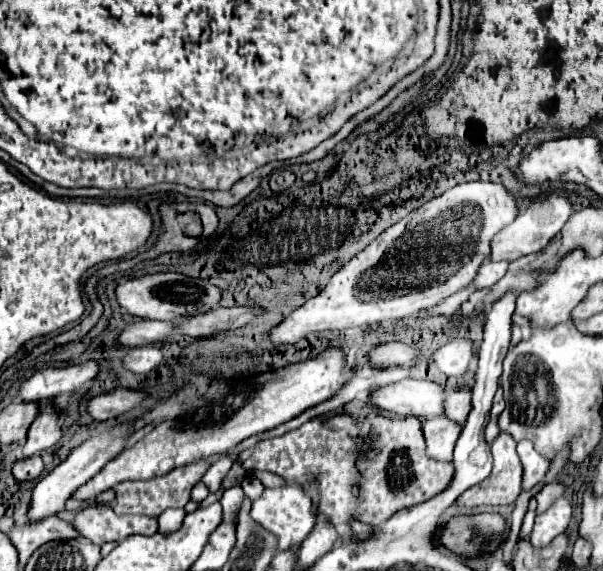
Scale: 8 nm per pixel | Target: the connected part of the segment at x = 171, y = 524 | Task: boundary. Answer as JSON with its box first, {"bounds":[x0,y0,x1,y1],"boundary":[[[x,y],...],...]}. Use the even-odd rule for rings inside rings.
{"bounds":[157,508,185,534],"boundary":[[[169,508],[169,510],[165,510],[165,512],[157,518],[157,524],[159,524],[157,532],[159,532],[159,534],[177,532],[177,530],[181,528],[183,518],[185,518],[185,510],[183,510],[183,508],[175,508],[175,510]]]}

